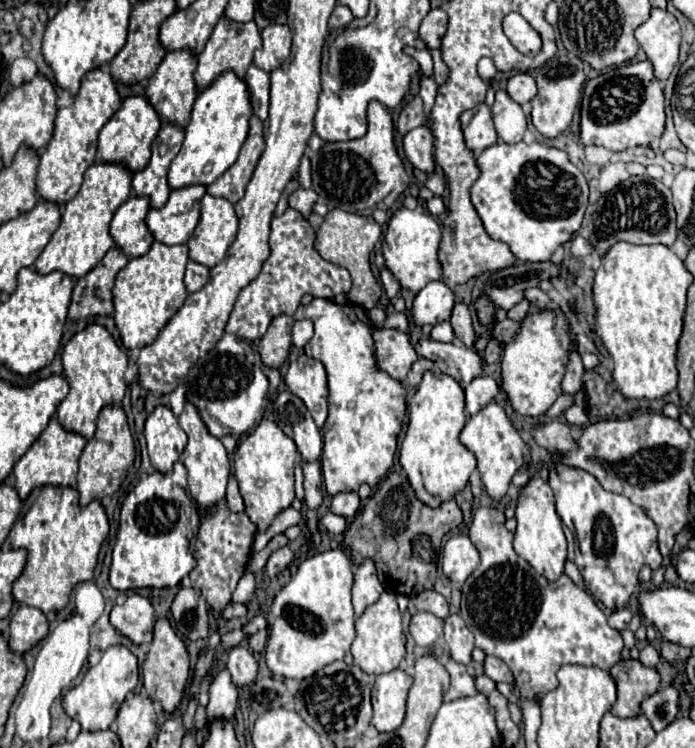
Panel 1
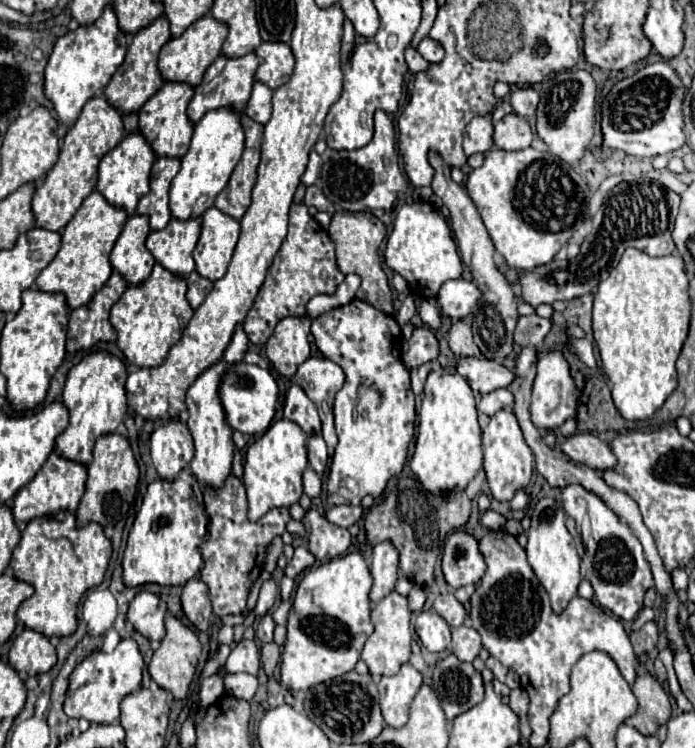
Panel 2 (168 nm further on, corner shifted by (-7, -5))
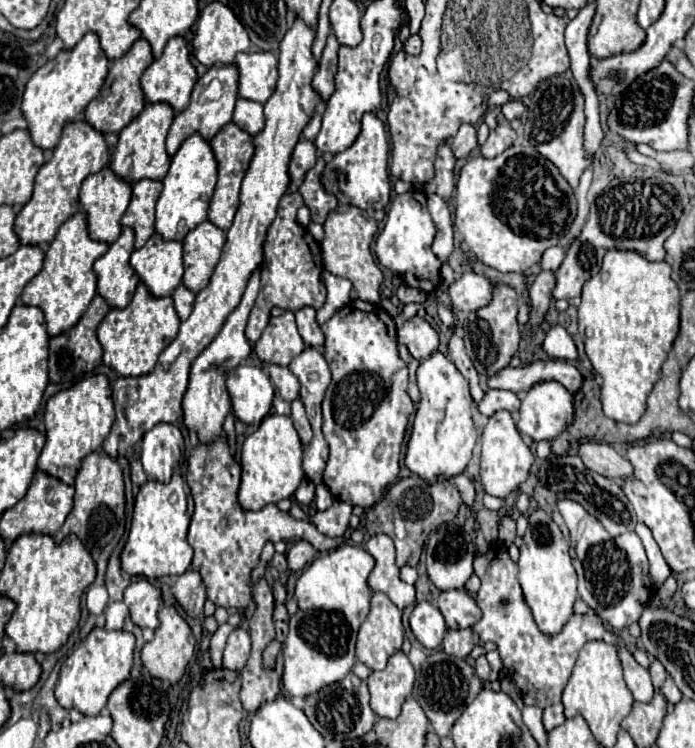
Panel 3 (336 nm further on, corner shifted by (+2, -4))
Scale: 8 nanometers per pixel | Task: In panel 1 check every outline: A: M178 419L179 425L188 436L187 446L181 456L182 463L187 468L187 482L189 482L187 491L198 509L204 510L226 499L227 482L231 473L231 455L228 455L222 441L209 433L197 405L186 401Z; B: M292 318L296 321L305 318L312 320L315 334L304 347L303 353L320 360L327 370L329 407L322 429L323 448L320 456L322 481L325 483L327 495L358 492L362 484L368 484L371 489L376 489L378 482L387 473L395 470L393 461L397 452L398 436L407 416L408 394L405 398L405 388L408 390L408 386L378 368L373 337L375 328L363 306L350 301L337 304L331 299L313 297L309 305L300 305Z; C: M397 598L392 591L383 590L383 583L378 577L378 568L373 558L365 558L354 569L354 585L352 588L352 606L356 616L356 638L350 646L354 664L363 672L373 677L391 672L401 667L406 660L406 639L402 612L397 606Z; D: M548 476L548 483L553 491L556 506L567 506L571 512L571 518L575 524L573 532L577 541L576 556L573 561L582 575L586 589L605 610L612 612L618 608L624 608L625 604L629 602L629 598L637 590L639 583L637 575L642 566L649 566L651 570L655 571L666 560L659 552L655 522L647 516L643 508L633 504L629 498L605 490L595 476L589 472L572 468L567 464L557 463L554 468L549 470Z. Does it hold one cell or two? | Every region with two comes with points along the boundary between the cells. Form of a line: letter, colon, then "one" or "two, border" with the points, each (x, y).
A: one
B: one
C: two, border (383, 590), (370, 604), (356, 617)
D: one

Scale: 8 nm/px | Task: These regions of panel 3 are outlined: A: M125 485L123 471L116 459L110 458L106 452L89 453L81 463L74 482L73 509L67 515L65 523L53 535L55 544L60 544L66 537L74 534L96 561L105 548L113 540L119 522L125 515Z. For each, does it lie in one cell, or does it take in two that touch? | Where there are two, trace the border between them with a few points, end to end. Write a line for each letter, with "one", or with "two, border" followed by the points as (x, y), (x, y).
A: one

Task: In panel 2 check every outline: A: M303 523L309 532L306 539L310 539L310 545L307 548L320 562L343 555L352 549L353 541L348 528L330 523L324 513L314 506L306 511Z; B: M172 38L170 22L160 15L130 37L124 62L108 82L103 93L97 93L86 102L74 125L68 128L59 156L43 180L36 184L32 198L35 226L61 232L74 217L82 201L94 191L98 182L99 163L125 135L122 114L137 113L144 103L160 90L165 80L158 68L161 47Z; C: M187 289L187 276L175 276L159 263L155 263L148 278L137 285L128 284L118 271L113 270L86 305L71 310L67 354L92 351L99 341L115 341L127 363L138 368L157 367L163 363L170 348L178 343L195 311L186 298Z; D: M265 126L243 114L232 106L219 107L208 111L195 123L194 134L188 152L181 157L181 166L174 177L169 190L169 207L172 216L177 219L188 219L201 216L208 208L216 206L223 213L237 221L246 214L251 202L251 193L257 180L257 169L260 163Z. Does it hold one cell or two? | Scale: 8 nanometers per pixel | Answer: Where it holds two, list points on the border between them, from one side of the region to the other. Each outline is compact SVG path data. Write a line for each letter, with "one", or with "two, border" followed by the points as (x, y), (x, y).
A: one
B: two, border (103, 92), (105, 98), (123, 113)
C: two, border (129, 284), (109, 311), (109, 321), (116, 332), (115, 342)
D: two, border (242, 113), (244, 147), (241, 157), (225, 187), (215, 197), (214, 205)

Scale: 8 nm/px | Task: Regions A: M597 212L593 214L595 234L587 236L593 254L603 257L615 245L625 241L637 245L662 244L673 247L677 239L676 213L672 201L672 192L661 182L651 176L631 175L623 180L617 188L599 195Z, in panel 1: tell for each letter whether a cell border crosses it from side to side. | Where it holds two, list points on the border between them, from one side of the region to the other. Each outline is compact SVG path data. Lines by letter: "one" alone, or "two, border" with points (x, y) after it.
A: one

